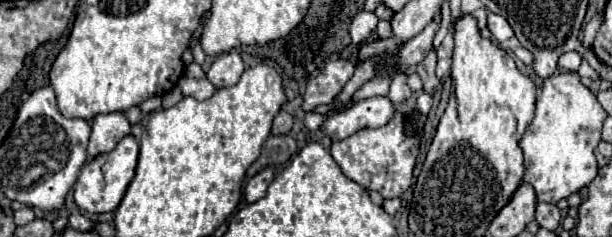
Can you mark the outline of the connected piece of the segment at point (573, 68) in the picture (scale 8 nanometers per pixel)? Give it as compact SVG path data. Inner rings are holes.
M565 52L561 58L559 58L559 66L563 70L569 70L569 72L577 72L579 66L581 66L583 58L577 54L577 52Z

